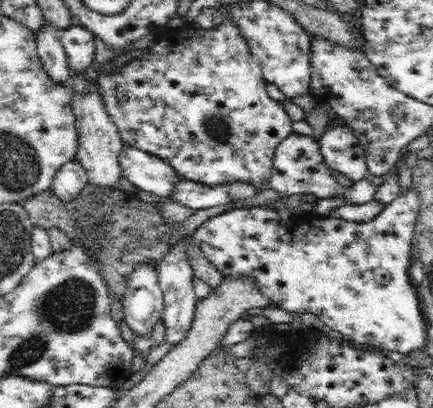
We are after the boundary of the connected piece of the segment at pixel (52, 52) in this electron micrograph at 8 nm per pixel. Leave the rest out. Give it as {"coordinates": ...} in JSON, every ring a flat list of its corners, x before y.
{"coordinates":[[49,22,40,27,36,33,37,52,42,60,44,72,58,84,70,84,72,77,69,71,68,56,62,42,54,36]]}

